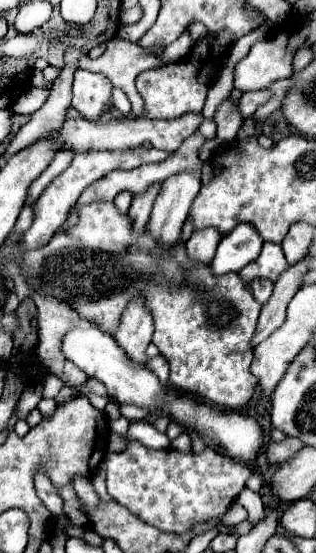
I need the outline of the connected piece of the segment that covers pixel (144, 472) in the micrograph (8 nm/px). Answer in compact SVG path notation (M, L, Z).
M128 441L126 449L122 453L106 453L104 457L104 467L106 467L106 487L108 493L124 507L128 507L134 515L138 515L142 521L148 525L158 527L160 531L170 531L170 533L184 533L190 527L198 525L200 521L208 519L220 519L228 505L238 497L238 493L244 489L246 479L250 477L250 469L244 463L238 463L234 459L222 457L212 449L206 449L204 453L178 453L176 449L148 449L138 441Z

